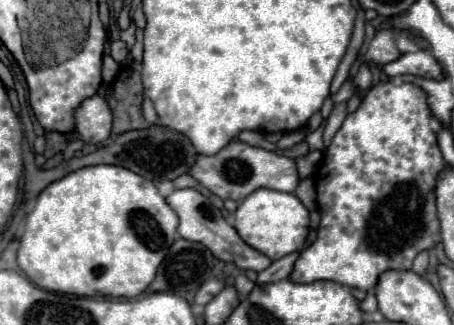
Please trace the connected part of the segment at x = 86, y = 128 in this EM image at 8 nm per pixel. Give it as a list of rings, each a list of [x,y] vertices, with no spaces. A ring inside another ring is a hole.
[[[102,97],[86,99],[76,111],[76,133],[84,143],[102,143],[112,133],[114,115]]]

